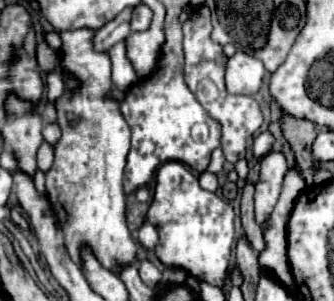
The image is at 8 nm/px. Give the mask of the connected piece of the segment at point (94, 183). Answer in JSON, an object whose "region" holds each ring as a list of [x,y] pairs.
{"region":[[[75,29],[75,31],[63,31],[63,33],[61,33],[61,41],[63,41],[63,45],[61,45],[61,49],[59,49],[59,51],[61,51],[61,61],[59,61],[59,65],[61,65],[61,69],[63,69],[65,73],[73,75],[73,77],[79,81],[79,87],[71,91],[71,89],[67,89],[67,85],[65,85],[63,95],[61,95],[59,99],[55,99],[57,125],[61,127],[61,139],[59,139],[59,143],[55,145],[55,163],[53,163],[53,167],[51,167],[51,169],[47,171],[47,175],[45,175],[45,177],[47,177],[47,199],[49,199],[51,207],[53,207],[53,211],[55,211],[55,219],[57,219],[57,223],[59,223],[63,235],[65,235],[65,247],[67,247],[69,257],[71,257],[79,267],[83,267],[83,261],[81,261],[81,249],[87,247],[87,249],[95,255],[95,259],[97,259],[105,269],[109,269],[109,271],[113,271],[115,275],[119,275],[119,271],[121,271],[123,267],[135,263],[135,251],[137,251],[135,241],[131,239],[131,233],[129,233],[127,223],[125,223],[125,193],[123,193],[123,185],[121,185],[121,183],[123,183],[127,153],[129,153],[131,131],[129,131],[127,121],[121,117],[121,111],[117,109],[119,101],[113,99],[113,95],[111,95],[113,83],[111,83],[111,61],[109,61],[109,53],[107,53],[107,51],[105,51],[105,53],[97,53],[97,51],[93,49],[93,35],[95,35],[93,29]]]}

